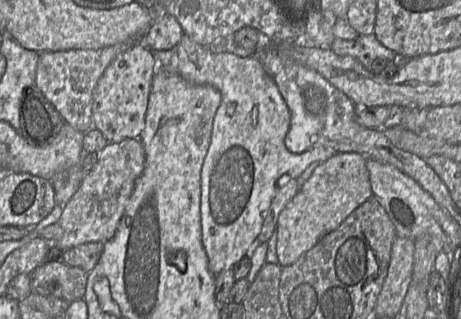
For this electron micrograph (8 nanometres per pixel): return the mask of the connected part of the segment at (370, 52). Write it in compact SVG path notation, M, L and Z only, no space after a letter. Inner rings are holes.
M374 33L370 35L359 34L353 40L344 40L336 37L331 49L339 56L347 55L355 58L368 70L370 70L374 60L378 58L395 61L398 65L407 60L400 58L393 50L385 47Z

